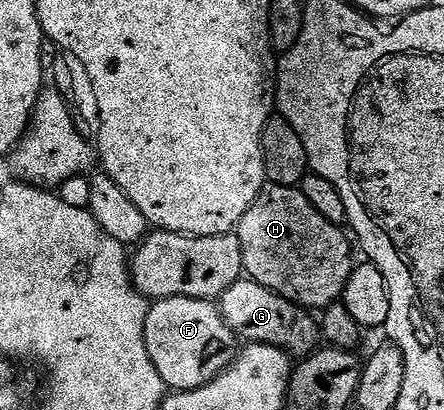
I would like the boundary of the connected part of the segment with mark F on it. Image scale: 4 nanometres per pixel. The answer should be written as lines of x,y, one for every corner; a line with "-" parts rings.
179,295
151,302
144,329
144,341
148,345
148,357
152,365
156,365
156,373
160,373
160,377
166,382
171,392
191,391
208,385
233,363
234,356
240,347
238,336
224,321
217,302

